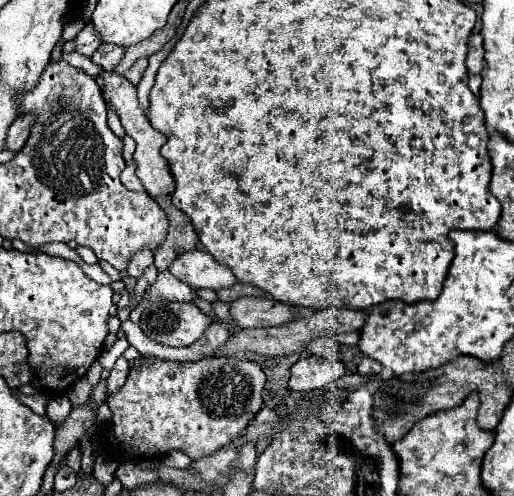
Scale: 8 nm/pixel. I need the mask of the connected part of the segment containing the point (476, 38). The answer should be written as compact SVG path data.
M472 35L468 41L468 57L466 67L470 73L482 73L484 69L484 49L482 49L482 35Z

